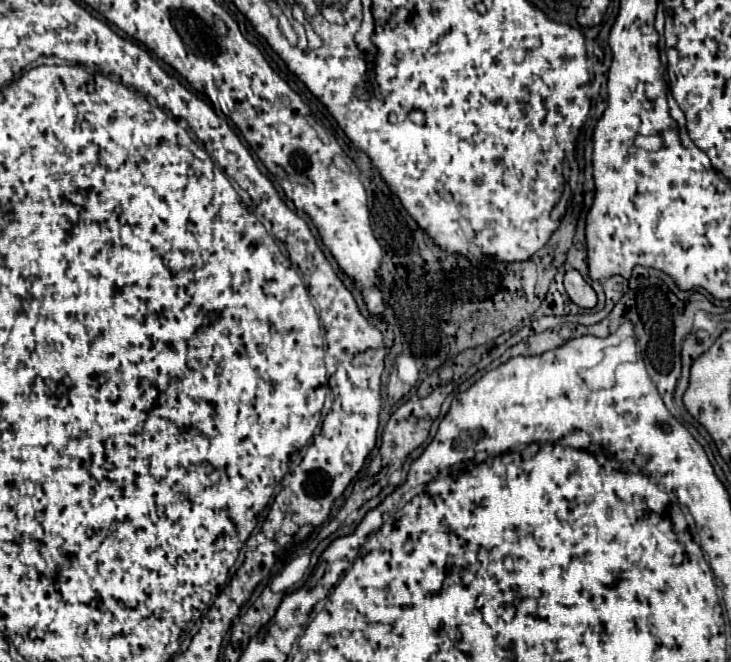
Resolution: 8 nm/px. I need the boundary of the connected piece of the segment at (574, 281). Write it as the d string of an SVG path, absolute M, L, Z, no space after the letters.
M577 270L565 272L565 290L569 298L581 308L593 308L597 304L597 296L593 288L583 280L583 276Z

